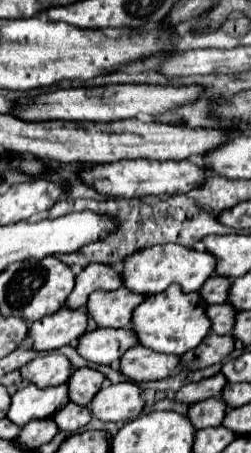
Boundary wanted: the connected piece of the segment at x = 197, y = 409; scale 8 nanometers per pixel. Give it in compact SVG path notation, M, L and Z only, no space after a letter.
M205 399L199 403L193 403L189 407L189 419L195 425L195 429L207 429L217 427L227 415L227 403L223 399Z

